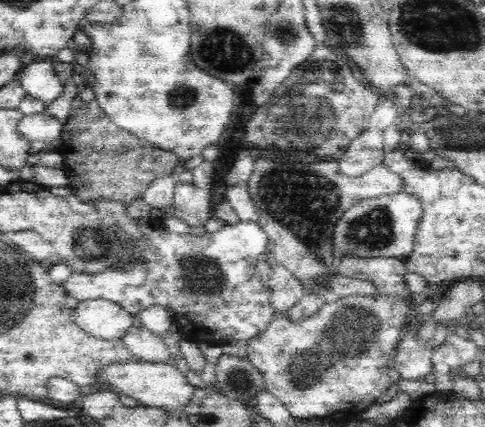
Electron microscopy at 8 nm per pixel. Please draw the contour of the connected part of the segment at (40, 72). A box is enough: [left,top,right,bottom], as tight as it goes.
[18,59,59,107]

